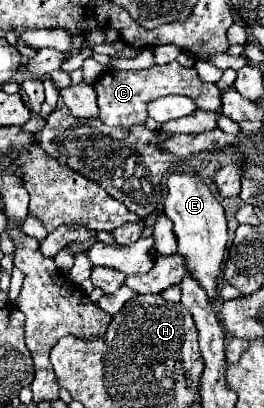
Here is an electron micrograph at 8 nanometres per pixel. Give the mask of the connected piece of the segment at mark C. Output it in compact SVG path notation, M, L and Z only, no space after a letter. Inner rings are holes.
M172 61L168 65L154 65L144 71L116 71L110 69L106 71L96 83L94 91L98 95L98 107L100 107L100 119L106 125L116 125L116 127L130 127L136 123L144 123L148 117L146 113L146 103L162 97L162 95L186 95L190 97L198 109L204 111L218 111L220 109L220 91L214 83L204 83L196 75L194 69L182 67L178 61Z

